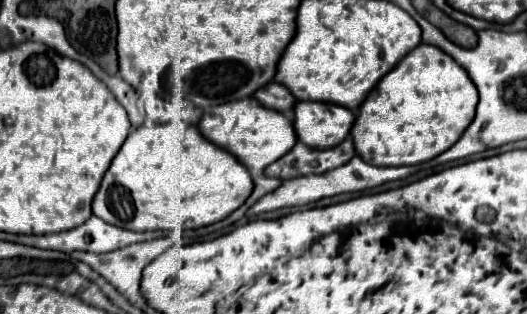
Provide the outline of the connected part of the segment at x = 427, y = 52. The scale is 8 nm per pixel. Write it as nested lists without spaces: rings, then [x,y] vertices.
[[[420,43],[412,49],[380,83],[368,93],[368,99],[362,103],[358,117],[352,127],[352,139],[356,153],[372,165],[378,167],[398,167],[398,165],[418,165],[438,157],[448,151],[462,135],[462,131],[472,123],[478,105],[478,91],[472,79],[458,63],[446,55],[442,49]]]

